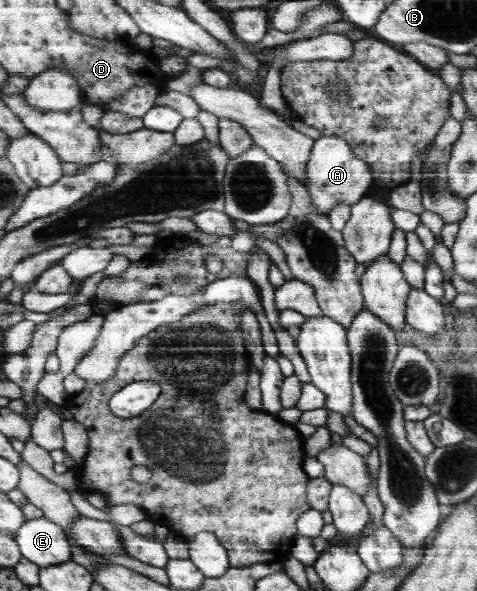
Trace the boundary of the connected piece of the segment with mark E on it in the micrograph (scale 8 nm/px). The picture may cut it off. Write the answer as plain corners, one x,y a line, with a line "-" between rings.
48,517
27,519
25,526
19,530
17,541
20,543
21,551
25,558
39,564
42,567
62,564
73,560
73,544
70,542
69,533
57,522

